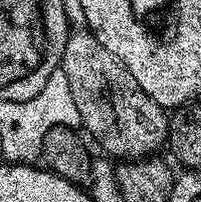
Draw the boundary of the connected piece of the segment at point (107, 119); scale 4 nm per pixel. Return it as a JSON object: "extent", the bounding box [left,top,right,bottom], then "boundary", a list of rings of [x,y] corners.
{"extent":[62,31,168,159],"boundary":[[[76,31],[69,36],[62,77],[70,83],[70,95],[74,95],[81,126],[85,130],[88,128],[87,136],[92,136],[109,153],[109,158],[148,159],[165,148],[168,113],[138,87],[134,75],[130,75],[124,64],[98,43],[93,33]]]}

